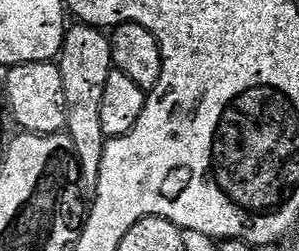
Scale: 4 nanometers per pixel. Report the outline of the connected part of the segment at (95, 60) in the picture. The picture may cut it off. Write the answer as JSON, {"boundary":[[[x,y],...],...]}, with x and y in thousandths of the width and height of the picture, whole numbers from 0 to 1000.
{"boundary":[[[251,88],[207,151],[207,195],[187,239],[201,307],[214,307],[214,402],[221,406],[217,534],[234,542],[254,594],[261,653],[274,677],[274,753],[288,769],[328,757],[334,641],[361,542],[334,498],[334,418],[348,402],[348,339],[361,339],[368,287],[385,279],[365,135],[338,108],[298,108]]]}

